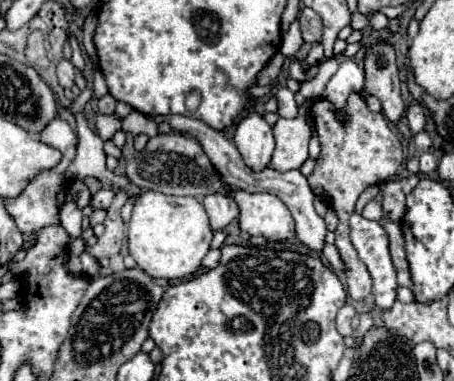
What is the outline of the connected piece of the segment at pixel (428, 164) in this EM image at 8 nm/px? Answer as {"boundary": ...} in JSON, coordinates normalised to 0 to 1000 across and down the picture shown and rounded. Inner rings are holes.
{"boundary":[[[927,404],[923,425],[927,425],[927,457],[936,457],[936,462],[963,441],[963,409],[958,404]]]}

